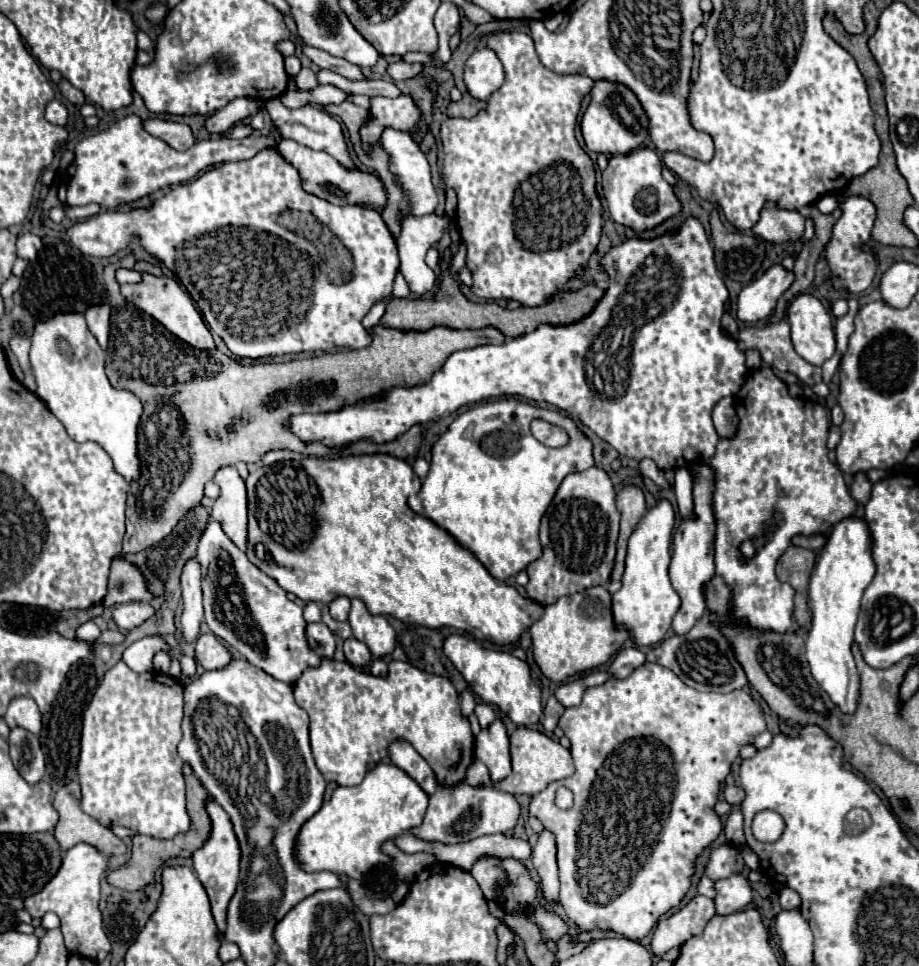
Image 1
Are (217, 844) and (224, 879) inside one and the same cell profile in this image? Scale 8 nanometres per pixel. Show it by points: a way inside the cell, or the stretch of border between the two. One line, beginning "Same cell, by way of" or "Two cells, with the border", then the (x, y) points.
Same cell, by way of (219, 862)

